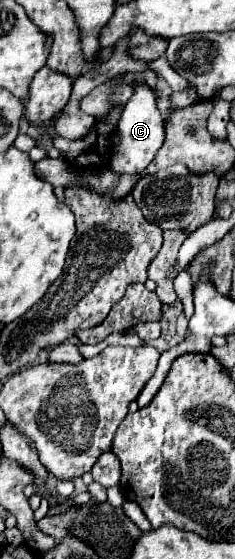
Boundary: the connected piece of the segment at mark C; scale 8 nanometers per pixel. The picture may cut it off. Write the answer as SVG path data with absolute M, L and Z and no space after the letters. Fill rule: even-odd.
M139 83L133 89L135 89L135 93L133 93L131 101L125 105L125 111L123 111L119 127L117 127L117 131L119 131L117 155L113 155L111 163L109 163L115 169L115 173L127 173L127 175L143 173L165 141L163 115L157 109L155 93L145 83Z

